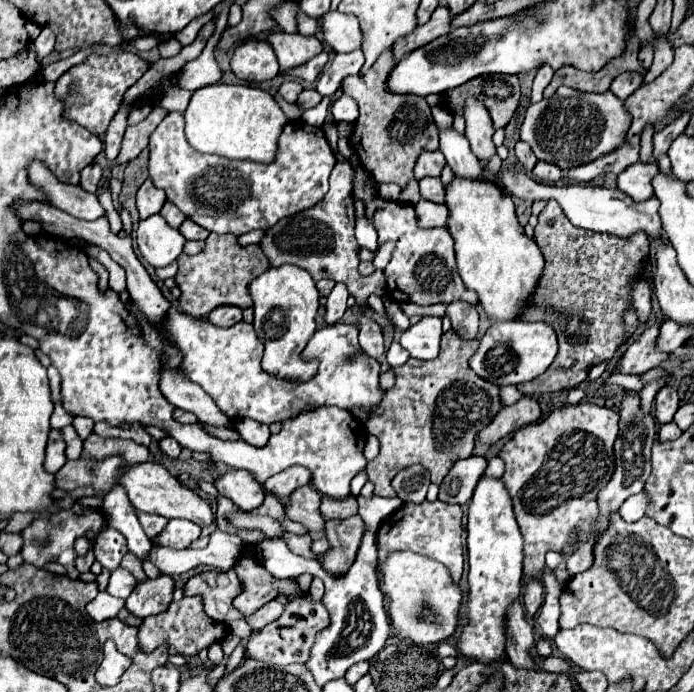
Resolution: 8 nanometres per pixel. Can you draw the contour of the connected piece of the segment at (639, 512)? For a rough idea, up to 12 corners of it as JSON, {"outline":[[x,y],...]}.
{"outline":[[642,492],[629,497],[619,511],[626,522],[645,515],[648,496]]}

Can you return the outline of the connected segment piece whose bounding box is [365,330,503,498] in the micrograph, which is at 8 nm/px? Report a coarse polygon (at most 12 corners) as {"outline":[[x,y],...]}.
{"outline":[[479,338],[409,358],[365,424],[377,496],[421,464],[439,484],[503,408]]}

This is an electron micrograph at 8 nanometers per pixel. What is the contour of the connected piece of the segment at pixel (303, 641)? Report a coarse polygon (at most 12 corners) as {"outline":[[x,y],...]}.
{"outline":[[297,596],[247,642],[247,658],[303,664],[329,624],[321,602]]}

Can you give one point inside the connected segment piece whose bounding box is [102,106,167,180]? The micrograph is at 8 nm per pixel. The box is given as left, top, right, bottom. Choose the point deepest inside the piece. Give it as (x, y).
(136, 138)

